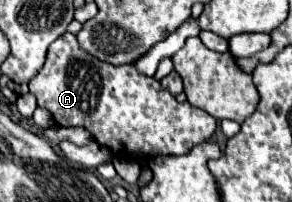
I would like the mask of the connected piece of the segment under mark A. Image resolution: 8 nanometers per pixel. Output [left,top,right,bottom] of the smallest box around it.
[30,32,218,158]

